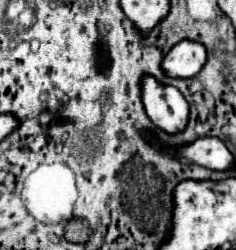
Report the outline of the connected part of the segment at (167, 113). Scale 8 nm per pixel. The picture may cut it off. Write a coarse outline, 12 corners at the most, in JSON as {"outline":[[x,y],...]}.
{"outline":[[151,74],[141,80],[147,116],[161,130],[181,132],[189,104],[175,86]]}

